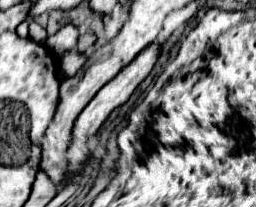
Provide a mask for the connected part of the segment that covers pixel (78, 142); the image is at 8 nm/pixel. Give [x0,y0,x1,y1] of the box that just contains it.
[67,43,163,175]

